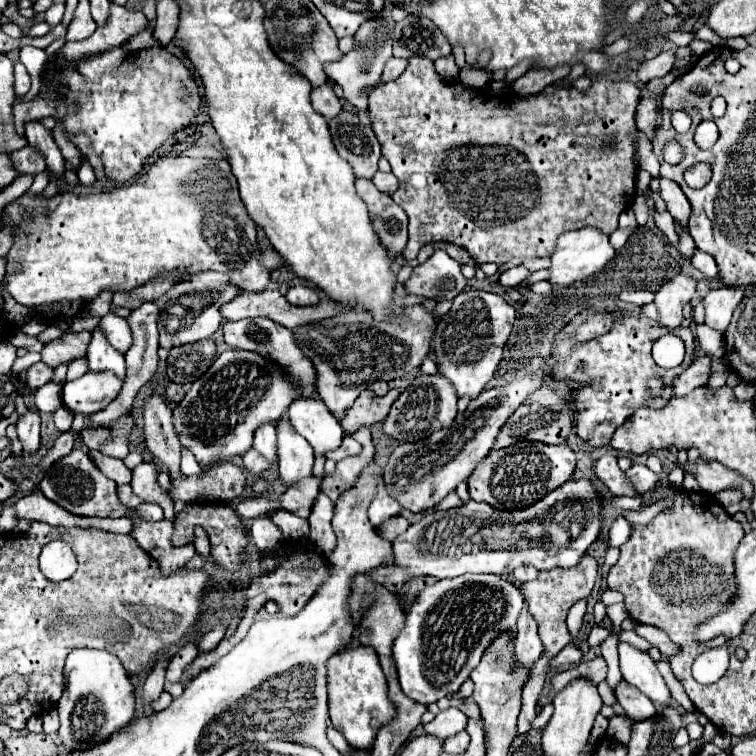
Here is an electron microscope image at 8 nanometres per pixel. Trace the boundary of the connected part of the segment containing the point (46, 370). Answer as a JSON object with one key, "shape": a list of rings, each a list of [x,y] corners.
{"shape":[[[38,362],[34,366],[28,368],[28,376],[26,376],[26,382],[30,388],[40,388],[44,386],[46,382],[50,382],[54,376],[54,368],[46,366],[44,362]]]}

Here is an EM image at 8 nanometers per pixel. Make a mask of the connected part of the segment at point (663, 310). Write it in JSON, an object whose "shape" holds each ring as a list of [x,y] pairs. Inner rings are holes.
{"shape":[[[680,272],[666,280],[656,292],[656,306],[660,312],[658,324],[666,328],[678,328],[682,322],[682,306],[694,298],[698,290],[698,280]]]}

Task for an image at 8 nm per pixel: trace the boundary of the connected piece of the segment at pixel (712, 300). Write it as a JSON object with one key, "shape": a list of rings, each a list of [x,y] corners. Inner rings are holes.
{"shape":[[[738,286],[710,290],[702,300],[702,304],[706,306],[706,322],[704,324],[708,324],[710,328],[714,328],[718,332],[724,332],[730,324],[734,308],[740,304],[742,298],[744,298],[744,290]]]}

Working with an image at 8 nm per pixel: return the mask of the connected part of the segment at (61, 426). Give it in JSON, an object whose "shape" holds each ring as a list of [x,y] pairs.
{"shape":[[[64,406],[54,414],[54,422],[56,422],[56,428],[58,428],[60,432],[70,430],[72,420],[74,420],[74,414],[72,414],[68,408],[64,408]]]}

